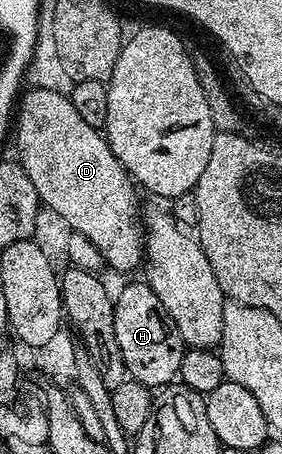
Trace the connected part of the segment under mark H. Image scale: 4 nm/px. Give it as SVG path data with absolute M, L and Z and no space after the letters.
M144 280L133 281L116 290L113 314L115 343L119 343L126 374L132 380L150 387L174 384L178 380L187 346L179 335L179 327L175 327L171 315L167 315L167 307L159 303L159 295L155 295Z

